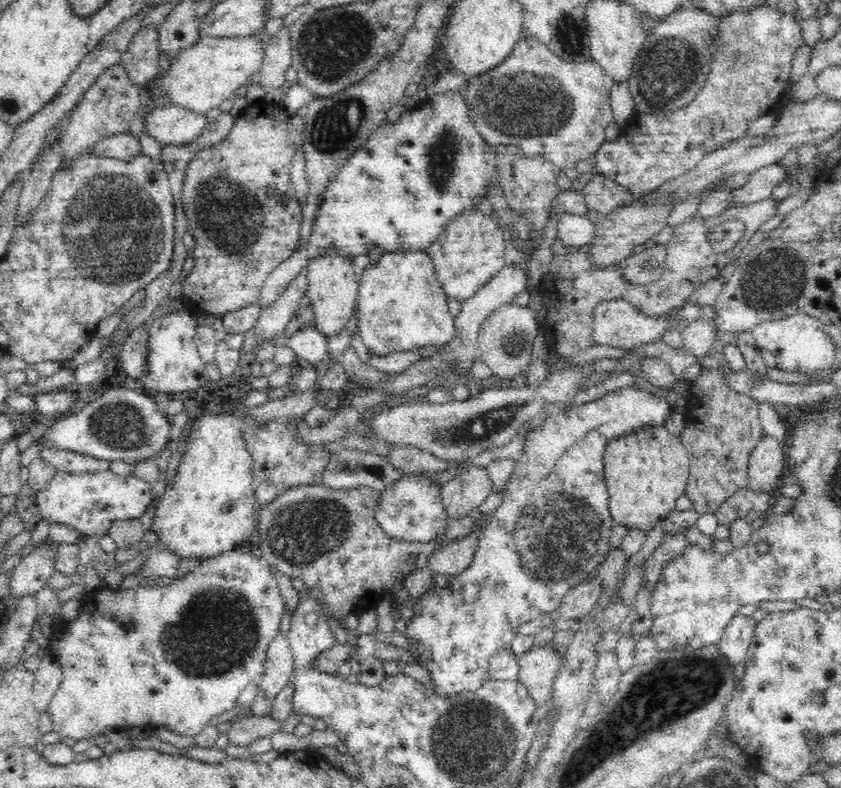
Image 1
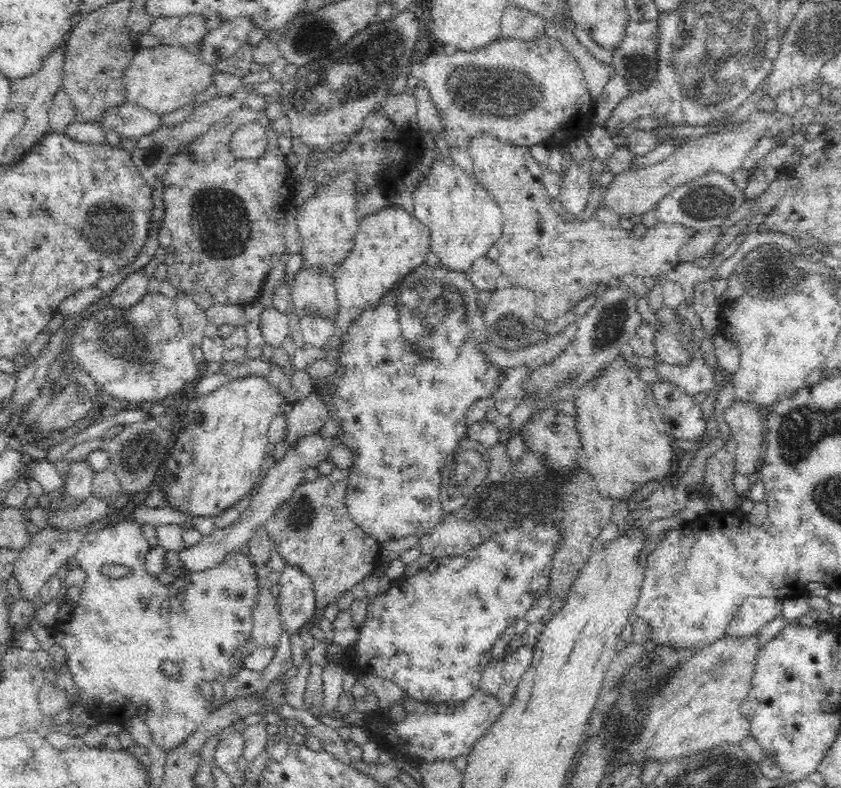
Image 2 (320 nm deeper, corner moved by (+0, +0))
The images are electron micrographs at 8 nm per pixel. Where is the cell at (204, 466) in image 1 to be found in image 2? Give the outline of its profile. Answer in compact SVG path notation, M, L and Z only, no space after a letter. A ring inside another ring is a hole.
M257 375L238 377L235 380L232 379L229 383L221 385L217 390L207 395L192 397L188 404L188 412L186 412L186 416L181 423L181 429L177 433L175 442L171 444L169 455L164 462L163 474L159 478L158 485L167 499L168 504L172 505L174 509L178 509L191 516L217 517L226 511L227 508L238 502L238 500L242 499L243 496L250 494L252 492L251 488L254 488L261 480L260 472L262 470L262 463L266 460L266 453L269 451L268 428L270 428L272 418L279 412L279 406L283 400L284 398L279 393L278 387L272 386L266 377Z

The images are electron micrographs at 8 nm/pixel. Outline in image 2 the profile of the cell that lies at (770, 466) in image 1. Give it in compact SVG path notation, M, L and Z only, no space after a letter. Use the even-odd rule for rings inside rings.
M735 400L724 410L724 420L728 424L729 432L734 436L734 442L736 442L735 471L754 479L758 474L765 446L764 419L758 414L758 407Z

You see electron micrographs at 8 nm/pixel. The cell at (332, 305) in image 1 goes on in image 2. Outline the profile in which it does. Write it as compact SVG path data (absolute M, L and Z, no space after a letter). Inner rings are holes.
M338 172L334 180L318 188L311 198L296 208L294 212L300 233L300 253L304 267L331 271L337 264L343 263L353 247L353 236L357 231L355 175L353 172Z

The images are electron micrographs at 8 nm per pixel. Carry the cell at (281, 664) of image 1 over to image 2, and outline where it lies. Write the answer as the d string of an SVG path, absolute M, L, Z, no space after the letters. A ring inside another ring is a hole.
M261 580L260 587L263 589L260 590L258 604L253 608L251 636L260 648L262 648L261 646L268 646L275 648L276 651L283 629L277 607L278 601L267 589L265 581Z

